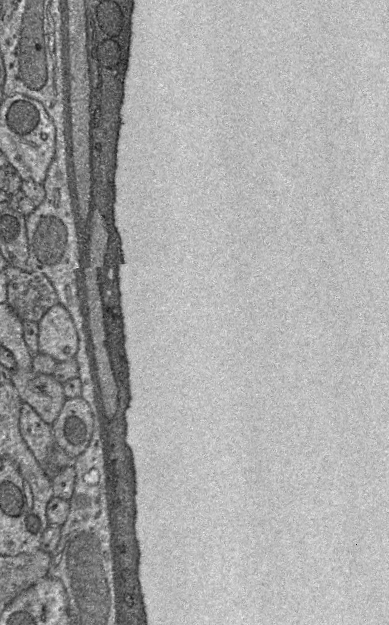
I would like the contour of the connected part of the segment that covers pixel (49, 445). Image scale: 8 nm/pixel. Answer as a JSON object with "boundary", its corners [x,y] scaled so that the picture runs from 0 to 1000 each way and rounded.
{"boundary":[[[59,643],[49,683],[62,706],[100,742],[121,749],[126,725],[144,715],[134,680],[113,675],[72,645]]]}

